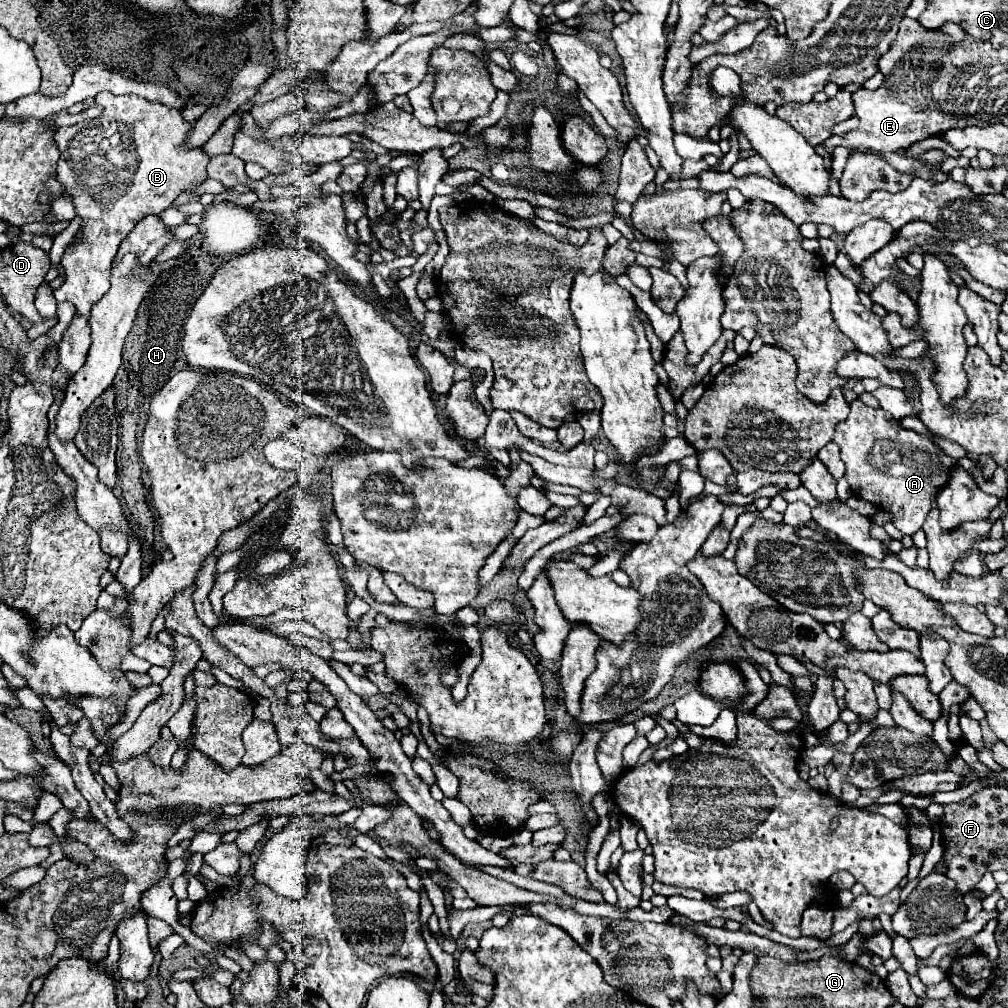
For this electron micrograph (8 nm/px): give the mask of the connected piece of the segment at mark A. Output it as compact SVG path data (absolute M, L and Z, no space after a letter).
M859 399L851 403L849 417L835 427L833 443L839 445L847 467L845 479L851 485L851 493L879 509L883 509L885 501L885 509L893 513L893 525L903 535L913 535L921 529L935 497L949 481L951 469L959 465L931 439L901 427L887 411L873 409Z

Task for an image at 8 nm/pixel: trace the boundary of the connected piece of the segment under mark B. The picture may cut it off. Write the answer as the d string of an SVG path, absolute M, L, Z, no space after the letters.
M99 93L95 103L103 109L101 115L105 119L113 119L115 123L125 123L133 131L133 155L137 155L137 171L133 171L133 183L129 183L129 191L121 195L121 199L109 199L109 203L97 203L69 171L69 163L59 159L57 163L57 179L65 189L65 195L71 197L73 207L81 219L79 227L79 241L71 241L61 257L61 265L67 273L65 283L55 289L55 299L59 303L69 301L75 305L75 319L63 331L63 339L59 343L59 367L53 373L53 381L57 385L65 385L65 373L77 373L81 363L85 363L85 351L89 351L89 311L93 303L97 303L109 291L109 271L111 261L121 245L121 241L131 233L131 229L145 217L145 215L159 215L165 211L175 197L189 187L189 183L203 183L207 179L207 163L209 157L201 149L185 151L181 145L185 143L187 131L193 127L191 123L183 121L177 109L165 107L161 103L147 101L137 95L113 95L113 93Z

